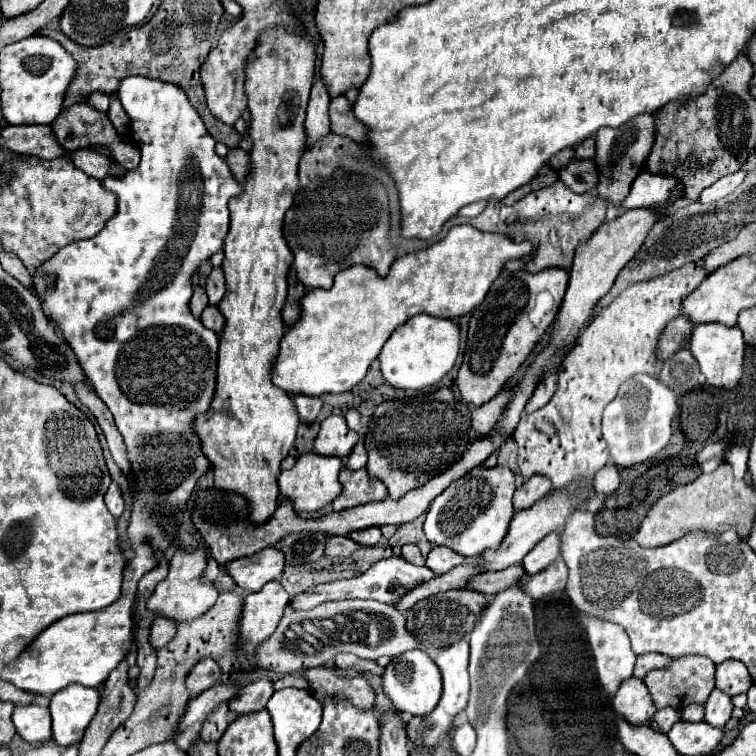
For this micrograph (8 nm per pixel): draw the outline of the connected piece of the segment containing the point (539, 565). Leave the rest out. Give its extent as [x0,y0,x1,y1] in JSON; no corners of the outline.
[523,533,559,575]

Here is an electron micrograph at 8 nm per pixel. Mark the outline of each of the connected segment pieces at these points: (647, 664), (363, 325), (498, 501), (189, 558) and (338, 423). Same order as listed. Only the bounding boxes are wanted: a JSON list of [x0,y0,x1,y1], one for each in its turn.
[[633,653,669,679],[271,225,531,397],[425,467,515,557],[147,545,219,623],[313,415,359,459]]

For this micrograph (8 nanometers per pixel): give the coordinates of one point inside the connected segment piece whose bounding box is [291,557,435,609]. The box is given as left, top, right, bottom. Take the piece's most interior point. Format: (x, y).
(386, 581)

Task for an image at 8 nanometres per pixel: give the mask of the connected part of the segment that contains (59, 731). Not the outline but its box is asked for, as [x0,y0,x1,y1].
[51,685,99,747]

